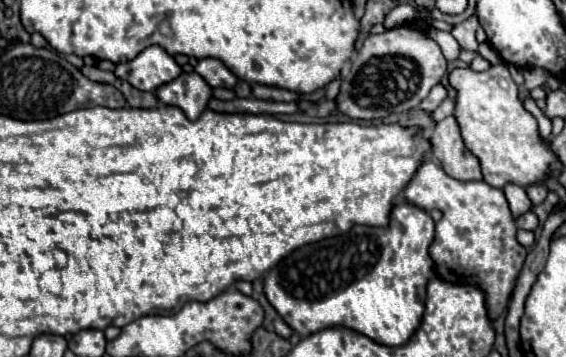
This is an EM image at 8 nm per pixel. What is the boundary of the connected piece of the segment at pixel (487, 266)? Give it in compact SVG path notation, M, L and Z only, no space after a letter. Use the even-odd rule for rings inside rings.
M429 155L423 157L419 171L415 171L403 193L413 205L425 211L443 211L443 219L435 229L435 241L429 249L437 275L451 283L467 283L483 289L487 295L489 317L497 319L507 309L511 291L527 255L515 235L519 229L533 231L537 227L535 213L527 211L523 221L515 221L501 189L493 189L485 181L457 181L449 177Z

